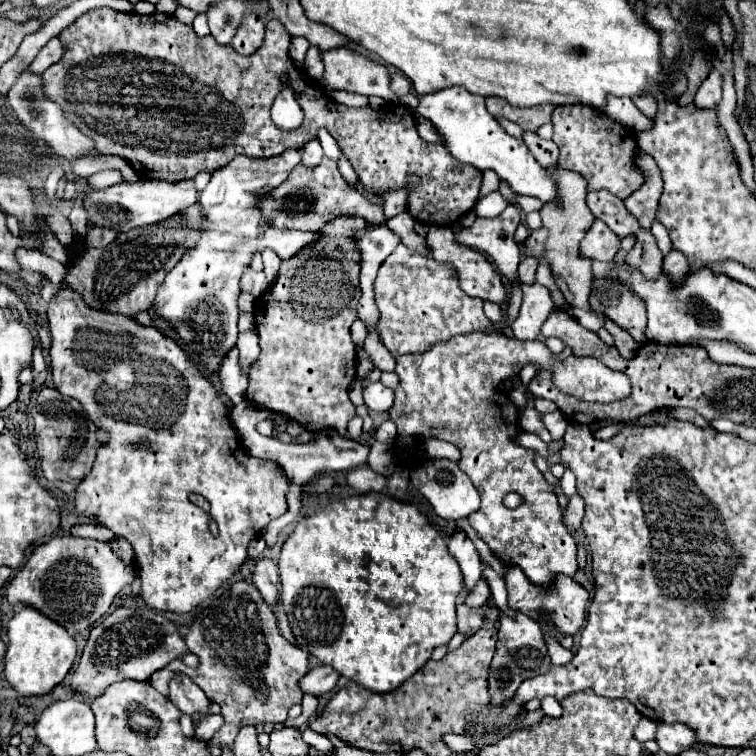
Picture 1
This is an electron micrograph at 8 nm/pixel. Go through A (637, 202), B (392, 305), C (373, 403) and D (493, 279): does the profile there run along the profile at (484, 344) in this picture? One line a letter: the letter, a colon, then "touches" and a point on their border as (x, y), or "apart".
A: apart
B: touches (446, 340)
C: touches (393, 401)
D: apart

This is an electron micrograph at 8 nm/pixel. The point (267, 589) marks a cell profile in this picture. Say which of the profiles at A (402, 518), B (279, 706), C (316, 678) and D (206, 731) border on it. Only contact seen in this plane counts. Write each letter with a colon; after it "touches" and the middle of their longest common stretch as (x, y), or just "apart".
A: touches (278, 581)
B: touches (260, 594)
C: apart
D: apart

